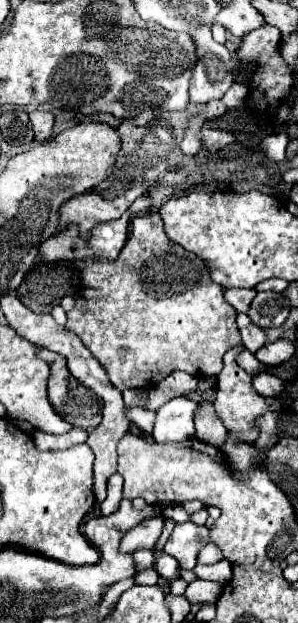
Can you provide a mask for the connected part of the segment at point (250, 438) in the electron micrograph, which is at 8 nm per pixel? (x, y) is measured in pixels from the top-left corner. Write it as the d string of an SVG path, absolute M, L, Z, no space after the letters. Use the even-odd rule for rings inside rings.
M236 346L232 350L226 352L224 356L224 368L218 374L218 392L216 392L216 400L214 400L214 408L218 418L224 422L226 430L232 432L236 436L238 442L246 442L246 444L254 444L254 440L258 438L258 426L256 420L260 416L264 416L266 412L278 412L280 410L280 402L276 398L264 398L262 394L258 394L252 386L252 376L248 372L244 372L242 368L238 368L236 364L236 354L242 350L244 346Z

